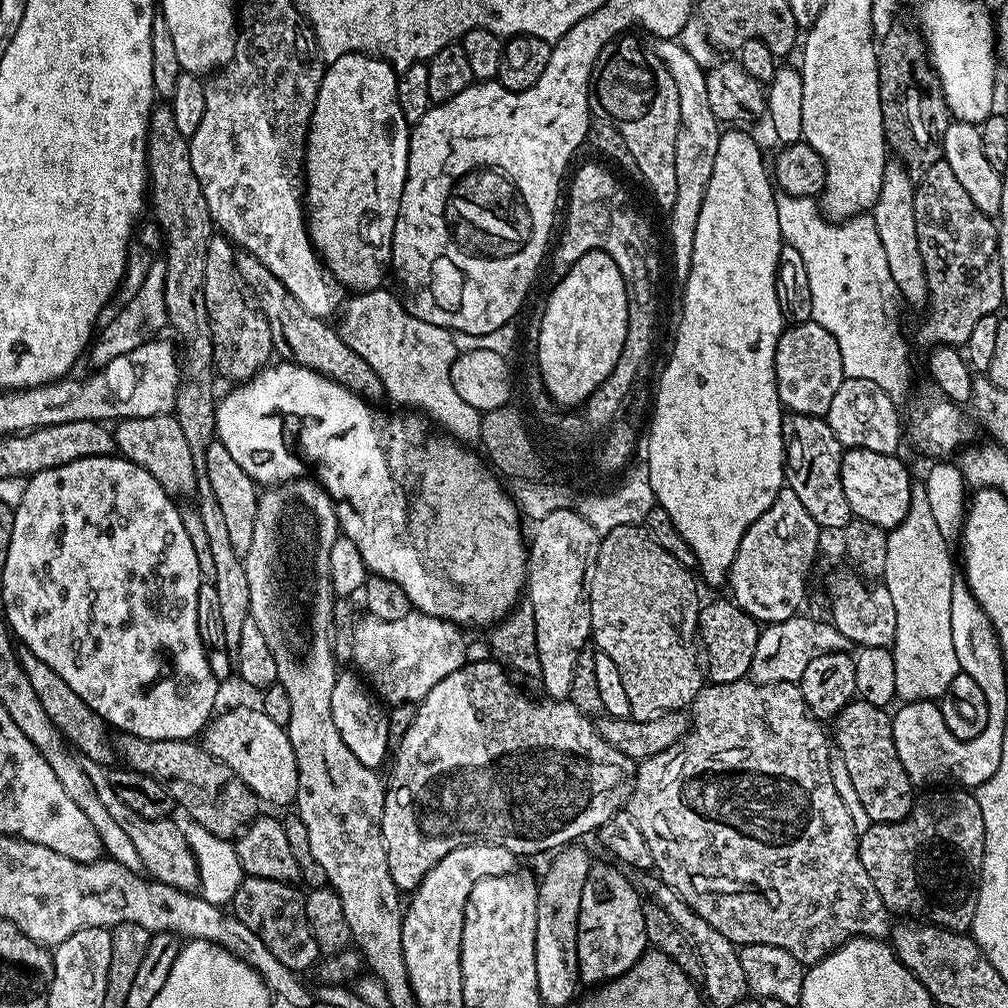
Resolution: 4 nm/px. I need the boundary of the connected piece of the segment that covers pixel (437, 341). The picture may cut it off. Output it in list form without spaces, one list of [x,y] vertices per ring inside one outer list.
[[[386,289],[355,293],[344,302],[343,312],[339,317],[340,324],[338,323],[338,331],[343,341],[369,363],[370,368],[381,379],[385,395],[390,400],[392,398],[404,406],[414,406],[416,408],[413,409],[421,410],[431,421],[436,420],[442,424],[445,427],[443,429],[461,443],[479,441],[482,414],[476,407],[459,397],[458,390],[454,389],[453,380],[450,378],[450,370],[458,355],[452,333],[444,327],[415,318],[405,308],[403,301]]]

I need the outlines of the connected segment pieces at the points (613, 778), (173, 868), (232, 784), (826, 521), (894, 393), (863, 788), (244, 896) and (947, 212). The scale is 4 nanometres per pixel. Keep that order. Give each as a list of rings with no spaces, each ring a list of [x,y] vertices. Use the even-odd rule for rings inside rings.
[[[495,659],[466,662],[458,670],[454,670],[454,674],[442,678],[442,682],[438,682],[438,686],[434,686],[434,690],[430,690],[430,694],[420,701],[416,709],[416,717],[395,745],[394,759],[391,761],[392,781],[389,779],[386,784],[380,833],[384,836],[384,849],[392,865],[392,881],[397,892],[401,894],[415,892],[424,875],[439,860],[446,858],[450,850],[458,850],[458,846],[497,844],[510,849],[518,858],[536,856],[539,852],[551,853],[553,850],[559,850],[579,841],[576,839],[586,835],[587,832],[595,833],[625,803],[630,792],[629,780],[634,772],[633,761],[621,754],[614,746],[610,746],[610,742],[603,740],[596,733],[595,723],[584,713],[579,712],[569,699],[531,700],[526,693],[520,692],[519,686],[511,678],[513,679],[506,671],[505,665]]]
[[[93,760],[83,761],[87,777],[94,783],[95,793],[102,801],[102,806],[117,820],[117,825],[130,837],[130,842],[134,842],[138,849],[138,858],[144,864],[144,872],[151,879],[162,882],[166,886],[174,886],[183,892],[196,892],[200,886],[198,878],[198,862],[190,850],[190,846],[184,837],[183,827],[179,823],[175,824],[175,819],[164,817],[162,819],[142,818],[140,814],[130,809],[114,793],[110,786],[108,772],[101,764],[94,763]]]
[[[121,733],[118,738],[115,739],[114,748],[117,755],[122,756],[121,761],[133,772],[162,781],[173,803],[179,809],[181,807],[189,819],[205,826],[212,834],[233,839],[259,815],[262,804],[257,796],[201,743],[194,740],[150,740],[128,733]]]
[[[788,412],[784,417],[784,475],[787,487],[798,494],[802,506],[810,513],[810,518],[820,524],[821,529],[836,528],[842,530],[854,519],[850,502],[846,502],[846,493],[842,490],[842,458],[845,447],[834,438],[827,419],[822,416],[807,416],[797,412]]]
[[[786,191],[777,195],[776,205],[781,241],[802,254],[802,266],[810,278],[812,319],[834,334],[842,350],[845,377],[866,378],[882,386],[892,400],[907,401],[913,391],[912,360],[900,333],[902,297],[894,286],[874,218],[865,214],[839,222],[829,220],[813,197],[791,196]]]
[[[856,698],[834,717],[835,724],[835,751],[842,762],[846,762],[846,774],[850,774],[850,783],[854,785],[854,791],[872,822],[889,824],[909,816],[914,807],[914,785],[894,746],[892,716],[885,709]]]
[[[245,875],[230,905],[234,915],[246,922],[250,930],[254,930],[254,934],[266,944],[274,957],[293,970],[308,968],[312,963],[315,965],[322,956],[306,918],[305,893],[298,889],[299,887],[290,884],[274,882],[270,878]]]
[[[944,159],[930,166],[919,177],[914,194],[914,226],[918,226],[918,246],[922,250],[922,262],[928,282],[928,321],[924,324],[924,336],[932,342],[962,346],[970,338],[970,330],[987,316],[999,313],[1000,303],[1006,296],[1002,286],[1002,266],[1000,265],[1000,241],[998,228],[993,217],[982,214],[970,194],[958,182],[954,170]]]

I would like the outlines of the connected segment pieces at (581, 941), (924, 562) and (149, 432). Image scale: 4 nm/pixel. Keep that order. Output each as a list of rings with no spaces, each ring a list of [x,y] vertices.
[[[593,863],[586,886],[582,886],[582,906],[578,914],[578,966],[581,981],[588,986],[607,984],[626,974],[626,970],[633,968],[649,947],[644,933],[641,893],[638,888],[636,893],[635,886],[619,872],[621,869],[612,864]]]
[[[923,483],[912,486],[910,510],[897,528],[888,532],[886,546],[886,570],[882,577],[883,587],[890,590],[890,599],[894,602],[894,614],[898,614],[896,638],[890,645],[894,662],[894,686],[896,696],[901,701],[935,701],[943,696],[946,686],[954,682],[960,673],[960,659],[954,654],[954,638],[950,638],[950,594],[952,593],[952,552],[949,541],[944,539],[942,530],[934,523],[934,514],[930,510],[930,498],[926,498]]]
[[[173,413],[152,415],[150,418],[136,418],[119,421],[113,429],[117,451],[125,459],[142,466],[162,486],[169,496],[195,495],[200,484],[198,462],[190,450],[186,434]]]

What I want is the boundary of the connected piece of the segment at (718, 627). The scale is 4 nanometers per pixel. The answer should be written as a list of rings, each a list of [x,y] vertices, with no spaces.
[[[731,599],[712,600],[700,609],[698,640],[706,657],[706,676],[711,683],[725,684],[745,679],[751,670],[751,659],[758,644],[761,625]]]

